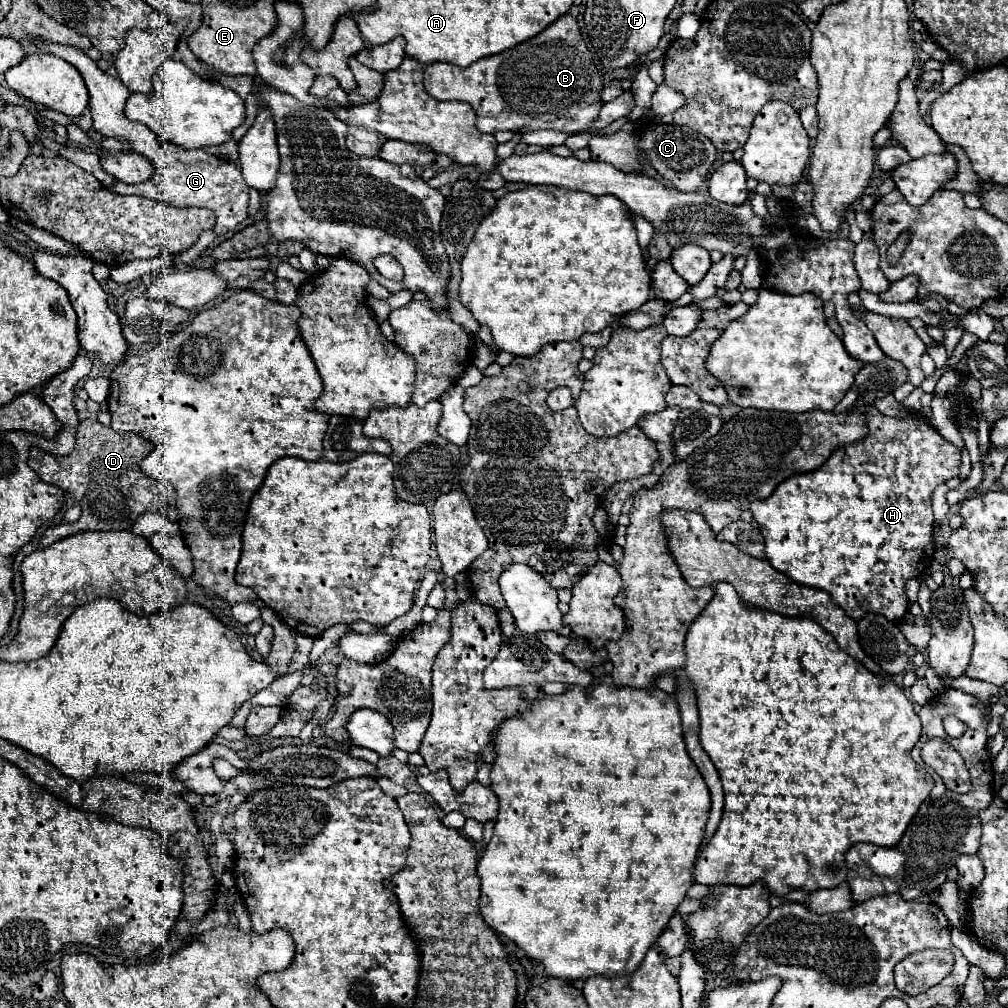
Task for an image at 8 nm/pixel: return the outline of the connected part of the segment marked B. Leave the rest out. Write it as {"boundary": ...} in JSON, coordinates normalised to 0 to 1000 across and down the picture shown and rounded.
{"boundary":[[[566,15],[555,17],[541,31],[531,35],[529,39],[503,49],[501,53],[479,57],[469,64],[457,68],[445,63],[430,63],[422,66],[422,90],[434,100],[461,100],[469,106],[473,114],[473,128],[477,132],[493,132],[493,130],[509,130],[509,132],[525,132],[531,128],[553,128],[563,132],[578,132],[596,108],[596,88],[598,78],[588,64],[584,53],[578,55],[578,41],[572,37],[572,21]]]}

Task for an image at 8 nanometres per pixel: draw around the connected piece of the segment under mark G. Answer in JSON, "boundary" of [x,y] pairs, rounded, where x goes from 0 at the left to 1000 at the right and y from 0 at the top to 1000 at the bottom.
{"boundary":[[[31,35],[27,37],[27,41],[43,53],[51,53],[51,55],[64,59],[82,74],[86,88],[88,88],[88,108],[90,108],[90,116],[92,116],[92,128],[96,132],[100,132],[102,136],[124,140],[132,152],[138,152],[152,162],[154,172],[144,182],[126,184],[114,180],[112,184],[106,186],[108,188],[120,193],[146,195],[152,199],[174,203],[174,205],[207,205],[213,209],[212,229],[215,233],[223,233],[223,231],[231,229],[235,223],[239,223],[247,215],[245,213],[247,186],[239,176],[239,168],[237,168],[235,160],[217,158],[209,152],[203,152],[201,148],[182,150],[182,148],[162,144],[150,132],[150,128],[146,128],[142,122],[128,120],[124,116],[122,106],[124,106],[124,100],[128,96],[126,86],[116,76],[110,76],[104,70],[100,70],[90,57],[86,57],[82,51],[78,51],[72,45],[57,45],[57,43],[43,41],[41,37],[31,37]]]}

